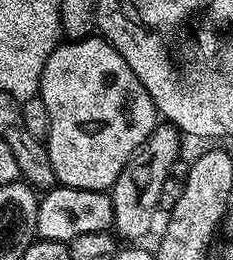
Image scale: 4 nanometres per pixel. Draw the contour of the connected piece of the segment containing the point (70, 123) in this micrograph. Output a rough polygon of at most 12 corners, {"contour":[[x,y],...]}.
{"contour":[[96,34],[57,44],[38,94],[65,188],[108,192],[158,113]]}

